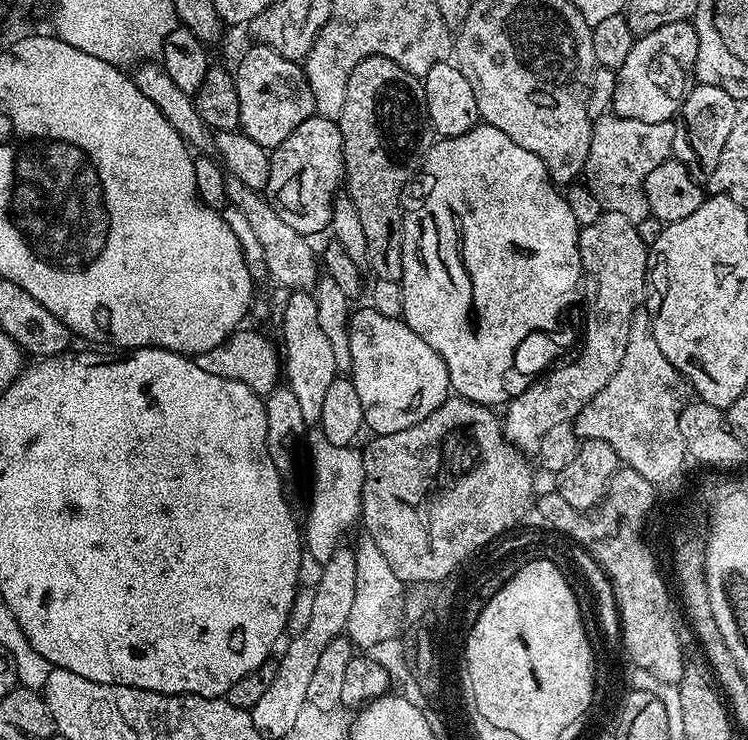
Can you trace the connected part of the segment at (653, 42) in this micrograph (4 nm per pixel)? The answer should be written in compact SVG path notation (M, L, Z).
M692 20L670 22L666 26L658 26L658 30L650 30L644 36L636 36L632 41L630 55L616 72L616 85L611 111L622 118L638 118L638 122L666 122L677 115L682 102L692 89L696 74L698 58L698 34Z

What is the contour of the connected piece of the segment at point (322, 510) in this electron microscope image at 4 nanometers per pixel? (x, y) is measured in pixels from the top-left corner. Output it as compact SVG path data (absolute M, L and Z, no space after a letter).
M319 430L309 431L306 437L306 448L312 451L312 501L308 504L308 528L303 529L302 540L306 545L306 552L317 562L329 560L334 555L336 549L341 547L344 535L348 532L348 527L352 523L360 520L360 495L364 485L364 457L359 451L355 452L352 446L334 446L324 433Z

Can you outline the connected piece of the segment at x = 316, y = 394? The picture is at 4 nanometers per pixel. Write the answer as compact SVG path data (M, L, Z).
M292 290L287 293L284 313L280 316L280 332L284 335L282 346L282 372L286 377L286 386L294 390L298 398L302 418L312 426L322 418L322 401L326 399L326 390L330 382L338 375L334 362L334 349L326 339L326 333L318 322L316 297L308 290Z

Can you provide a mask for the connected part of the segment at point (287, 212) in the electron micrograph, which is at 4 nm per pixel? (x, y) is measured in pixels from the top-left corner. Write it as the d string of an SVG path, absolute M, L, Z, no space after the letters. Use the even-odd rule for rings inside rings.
M317 115L306 118L306 122L302 122L302 126L298 126L298 130L290 134L290 138L286 138L286 142L275 148L271 158L266 195L271 200L274 210L278 210L278 218L282 218L282 222L288 223L292 229L298 230L298 234L316 238L323 228L325 231L331 225L332 204L341 191L342 181L345 179L344 143L339 123Z

